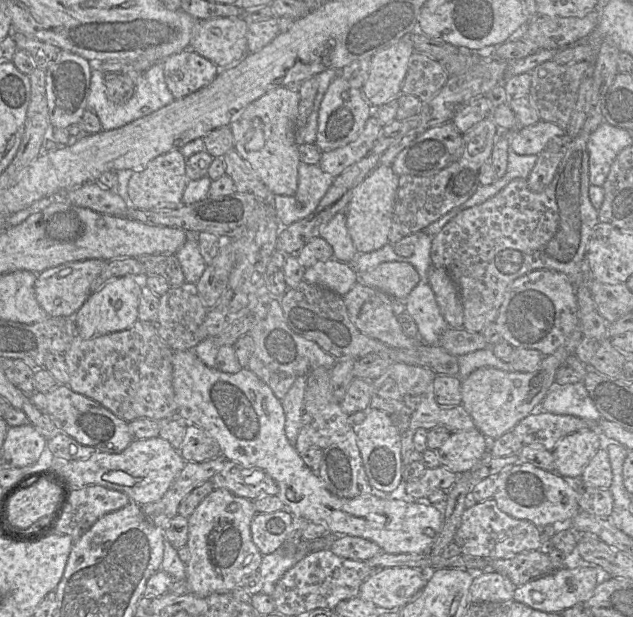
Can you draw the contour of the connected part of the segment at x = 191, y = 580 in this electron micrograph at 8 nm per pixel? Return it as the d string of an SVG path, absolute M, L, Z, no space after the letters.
M214 489L196 507L188 520L187 548L190 560L186 564L186 580L189 592L199 597L213 593L231 592L242 580L259 569L263 555L254 544L251 536L251 521L256 515L253 501L239 497L226 489Z

